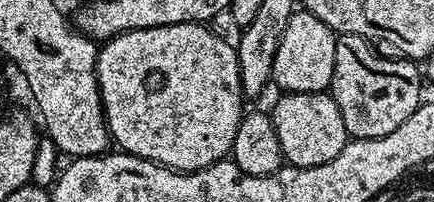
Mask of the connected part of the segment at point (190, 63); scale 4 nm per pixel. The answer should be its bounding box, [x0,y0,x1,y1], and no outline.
[96,22,246,170]

